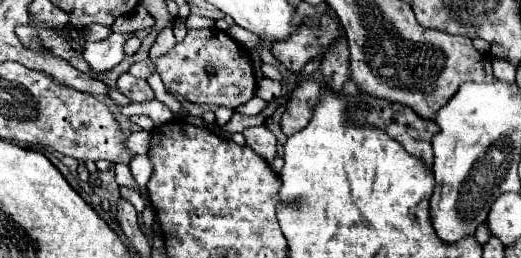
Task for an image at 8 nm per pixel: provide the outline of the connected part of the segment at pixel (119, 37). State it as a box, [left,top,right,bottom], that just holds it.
[83,32,135,74]

